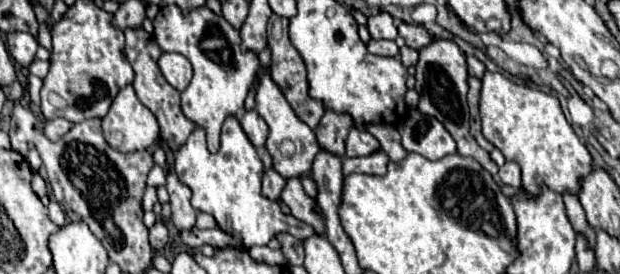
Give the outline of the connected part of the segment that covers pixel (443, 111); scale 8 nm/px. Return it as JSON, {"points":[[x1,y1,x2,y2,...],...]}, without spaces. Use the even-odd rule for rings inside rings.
{"points":[[433,39,427,47,423,47,419,51,419,63,417,63,417,75,415,77,417,77,415,89,421,95,417,109,423,115,435,117,437,121,441,121,445,125,445,129,451,133,451,137,457,143,459,155,475,159,483,169,487,169,493,175,495,181,499,181,499,177,497,177,499,167,489,157,489,153,477,145,475,137,469,131,469,105,467,105,469,73,467,73,467,61,465,61,465,55,461,53,461,49,449,39]]}

